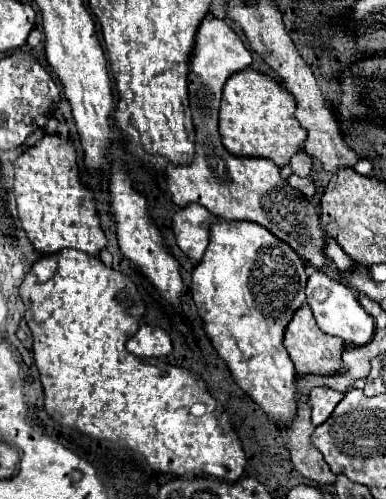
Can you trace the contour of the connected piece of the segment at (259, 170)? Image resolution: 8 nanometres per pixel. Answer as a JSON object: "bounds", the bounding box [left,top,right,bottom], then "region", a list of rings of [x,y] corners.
{"bounds":[165,18,327,268],"region":[[[203,18],[193,42],[193,54],[189,56],[187,74],[189,104],[195,126],[195,158],[187,166],[169,164],[165,168],[167,190],[177,206],[197,202],[211,214],[223,216],[225,220],[257,222],[269,228],[277,238],[289,242],[303,262],[311,262],[313,266],[323,268],[327,262],[323,254],[325,232],[309,198],[289,188],[287,180],[279,176],[279,166],[273,164],[273,160],[257,156],[233,156],[221,142],[217,118],[223,84],[233,72],[247,68],[251,62],[251,52],[223,20]]]}

